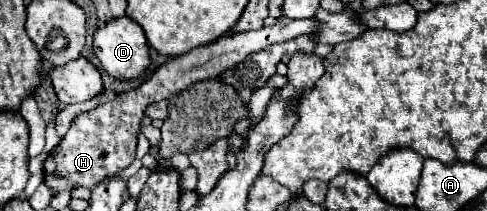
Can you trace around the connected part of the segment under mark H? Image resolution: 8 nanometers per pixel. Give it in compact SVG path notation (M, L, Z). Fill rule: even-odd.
M280 16L278 22L270 28L222 36L210 46L202 46L202 48L192 50L190 54L182 54L178 58L168 60L166 64L158 66L156 72L142 86L138 86L130 92L116 94L116 98L112 102L106 102L106 104L102 104L102 106L98 106L90 112L78 114L72 120L68 134L62 138L62 142L56 146L56 150L52 150L52 154L44 162L44 174L46 174L44 182L50 186L50 190L54 194L58 194L62 190L74 190L78 186L94 188L106 176L114 176L134 162L134 158L136 158L136 134L140 130L140 120L142 120L144 108L148 104L170 98L168 94L176 94L176 92L184 90L186 86L190 86L198 80L218 76L224 70L228 70L228 68L240 64L242 60L246 60L250 54L256 54L256 52L260 52L260 50L264 50L272 44L282 44L282 42L288 42L296 36L302 36L302 34L314 34L314 30L318 30L316 18L294 20L294 18L282 18Z

